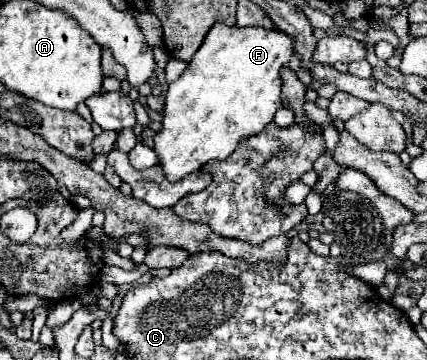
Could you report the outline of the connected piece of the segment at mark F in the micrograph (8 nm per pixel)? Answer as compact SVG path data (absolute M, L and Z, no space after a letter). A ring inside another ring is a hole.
M217 22L185 72L169 84L163 128L155 134L153 146L163 176L177 182L209 160L225 160L243 138L259 134L281 108L279 70L291 54L291 38L279 30L229 28Z

